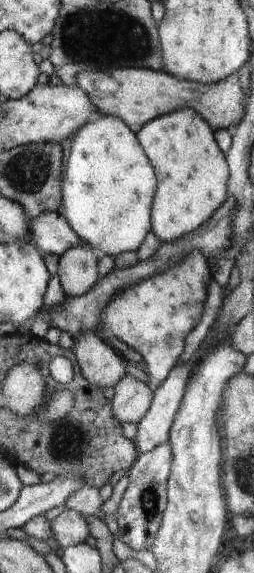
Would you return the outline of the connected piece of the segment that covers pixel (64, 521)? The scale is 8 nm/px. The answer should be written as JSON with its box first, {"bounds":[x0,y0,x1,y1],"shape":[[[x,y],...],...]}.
{"bounds":[51,508,90,548],"shape":[[[68,508],[60,512],[59,517],[51,520],[51,532],[62,548],[85,542],[86,537],[90,536],[82,514]]]}

